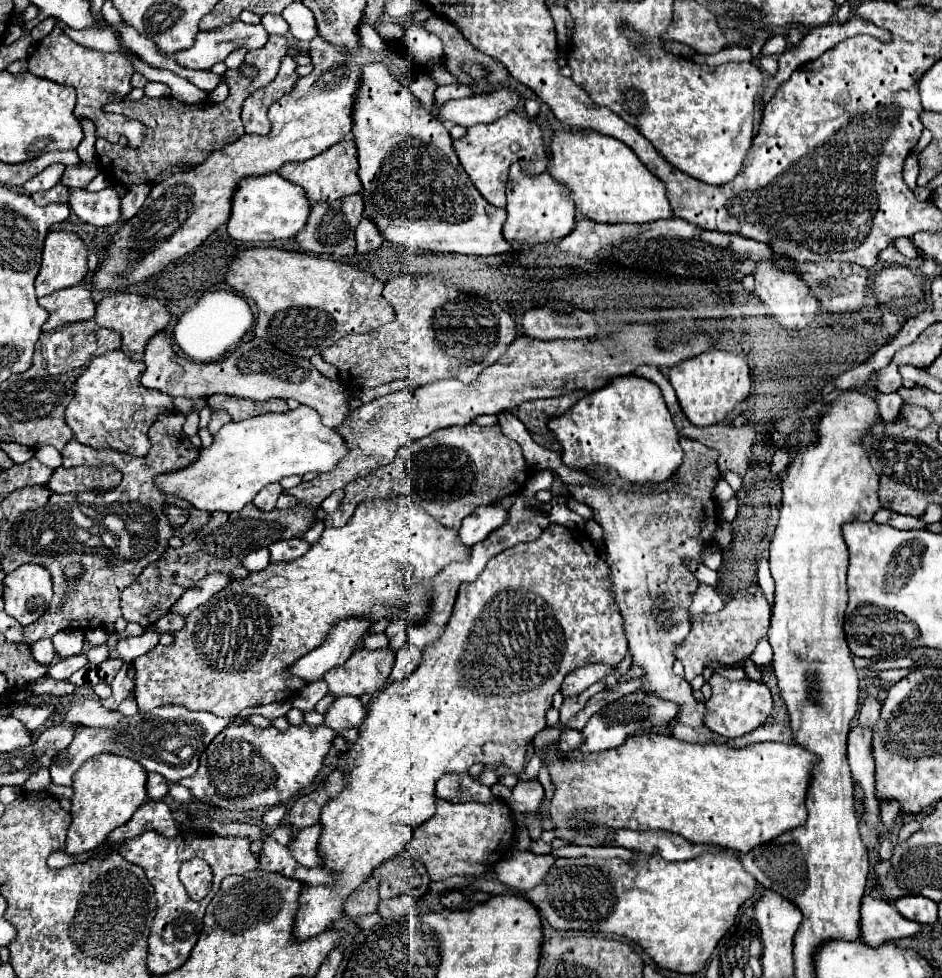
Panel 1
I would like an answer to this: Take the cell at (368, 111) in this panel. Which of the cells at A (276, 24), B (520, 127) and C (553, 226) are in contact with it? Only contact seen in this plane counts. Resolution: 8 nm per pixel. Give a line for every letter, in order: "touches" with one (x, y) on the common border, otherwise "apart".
A: apart
B: touches (471, 179)
C: touches (506, 237)

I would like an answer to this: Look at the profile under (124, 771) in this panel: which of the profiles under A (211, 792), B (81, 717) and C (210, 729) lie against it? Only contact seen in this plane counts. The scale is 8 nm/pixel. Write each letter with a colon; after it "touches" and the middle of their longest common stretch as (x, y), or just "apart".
A: apart
B: apart
C: touches (113, 753)

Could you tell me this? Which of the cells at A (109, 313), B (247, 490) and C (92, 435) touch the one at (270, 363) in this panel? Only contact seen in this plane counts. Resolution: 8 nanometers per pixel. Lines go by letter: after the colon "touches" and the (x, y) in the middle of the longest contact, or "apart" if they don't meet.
A: touches (148, 341)
B: touches (324, 423)
C: touches (151, 388)

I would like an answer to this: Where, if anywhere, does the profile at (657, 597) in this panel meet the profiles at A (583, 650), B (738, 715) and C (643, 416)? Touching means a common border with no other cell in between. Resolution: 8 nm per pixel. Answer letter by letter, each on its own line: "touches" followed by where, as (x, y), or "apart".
A: touches (615, 604)
B: touches (725, 735)
C: touches (682, 457)

